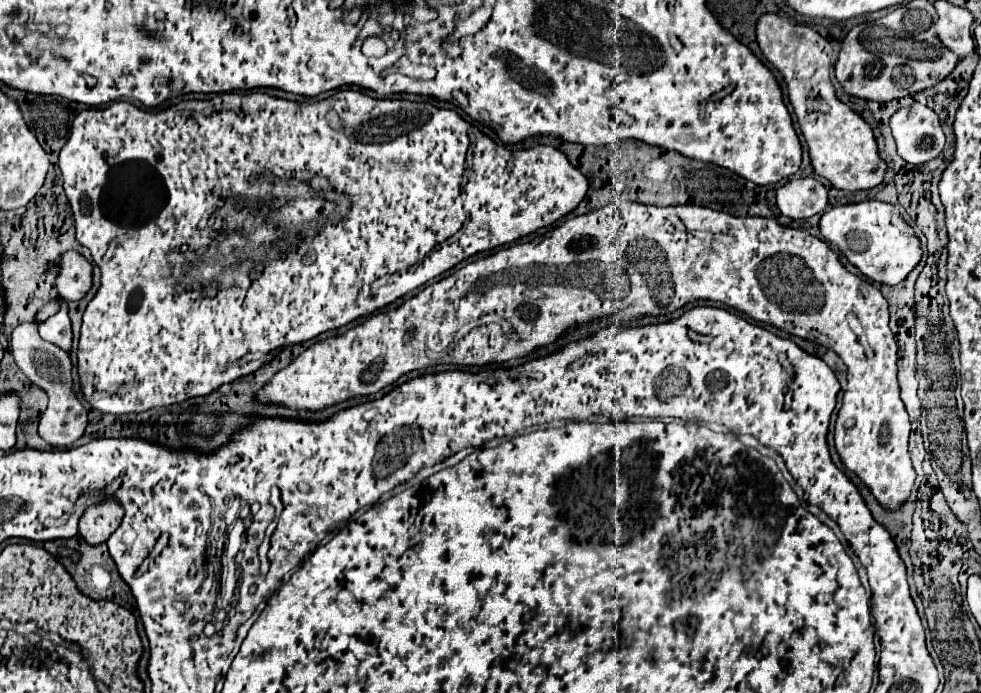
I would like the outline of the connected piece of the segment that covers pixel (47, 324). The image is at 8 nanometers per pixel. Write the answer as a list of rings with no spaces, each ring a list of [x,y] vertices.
[[[58,299],[58,311],[50,319],[44,319],[38,323],[38,331],[44,341],[56,343],[64,351],[70,349],[72,326],[70,317],[68,317],[68,303],[64,299]]]

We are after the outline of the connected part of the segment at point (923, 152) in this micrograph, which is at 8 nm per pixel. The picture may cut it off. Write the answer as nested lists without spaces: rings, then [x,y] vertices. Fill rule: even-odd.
[[[920,103],[900,107],[890,118],[897,152],[906,163],[922,165],[944,149],[944,131],[938,115]]]

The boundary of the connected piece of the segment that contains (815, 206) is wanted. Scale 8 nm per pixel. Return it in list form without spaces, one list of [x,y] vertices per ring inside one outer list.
[[[810,177],[790,179],[786,185],[778,189],[778,209],[782,215],[792,219],[812,217],[824,211],[828,203],[826,187]]]

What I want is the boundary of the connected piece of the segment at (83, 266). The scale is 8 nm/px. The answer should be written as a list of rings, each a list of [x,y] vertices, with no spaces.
[[[66,251],[60,259],[60,271],[56,279],[58,293],[66,301],[78,301],[92,285],[92,265],[78,253]]]

